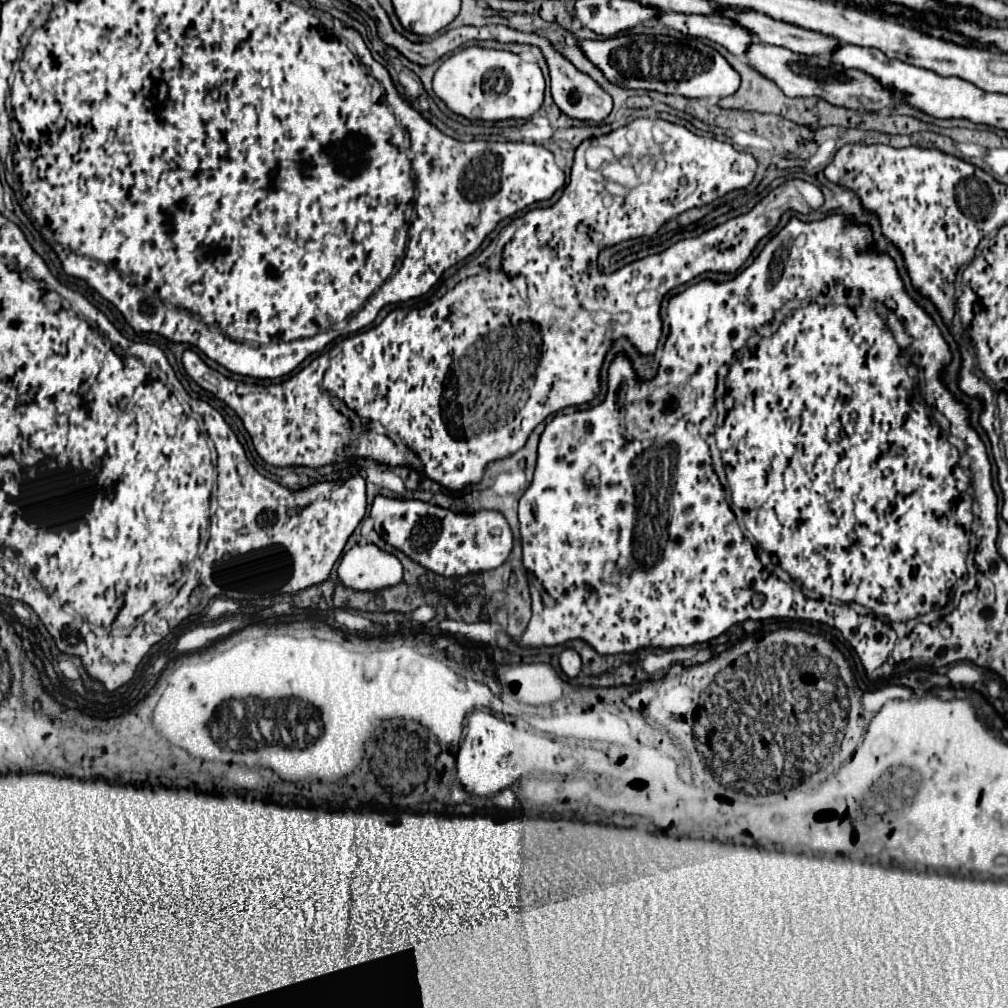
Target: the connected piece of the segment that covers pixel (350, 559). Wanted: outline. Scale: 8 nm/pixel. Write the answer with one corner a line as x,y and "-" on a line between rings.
373,543
351,547
337,569
345,587
359,591
379,591
397,585
403,577
403,565
393,553

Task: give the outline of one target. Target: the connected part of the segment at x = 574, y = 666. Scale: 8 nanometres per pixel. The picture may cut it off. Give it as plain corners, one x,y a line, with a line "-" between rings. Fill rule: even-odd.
565,649
561,655
559,655
559,663
561,663
561,669
565,675
569,677
577,677
579,671
581,671
581,657
575,649

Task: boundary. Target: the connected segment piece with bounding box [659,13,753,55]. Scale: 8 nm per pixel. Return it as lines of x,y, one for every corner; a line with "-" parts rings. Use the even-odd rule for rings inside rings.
663,13
663,19
659,19
659,23
665,23
689,37
711,39
723,45
733,55
745,55
753,45
753,35
737,21
723,15

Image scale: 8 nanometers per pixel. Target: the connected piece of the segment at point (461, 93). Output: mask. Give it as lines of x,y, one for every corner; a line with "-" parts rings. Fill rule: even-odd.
473,45
453,53
439,65
433,77
433,91
453,113
467,119
525,119
543,105
545,77
537,63
525,63
517,53

